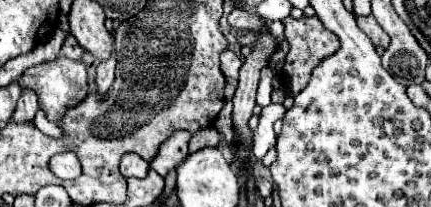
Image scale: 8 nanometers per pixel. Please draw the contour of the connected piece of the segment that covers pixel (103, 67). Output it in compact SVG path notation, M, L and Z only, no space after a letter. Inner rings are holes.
M115 53L107 59L107 61L103 61L99 67L97 67L97 87L99 87L99 93L103 95L109 87L111 87L111 83L113 83L113 79L115 79Z

